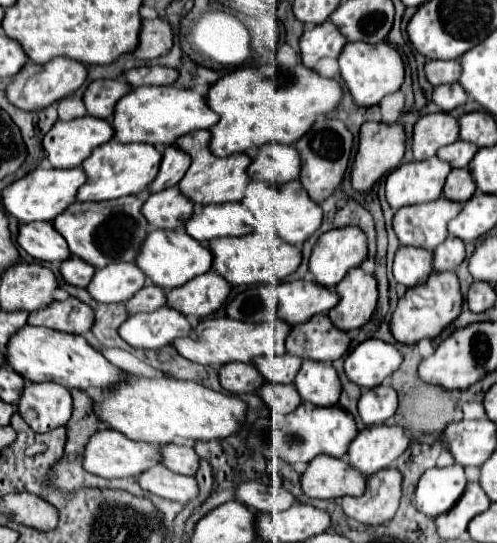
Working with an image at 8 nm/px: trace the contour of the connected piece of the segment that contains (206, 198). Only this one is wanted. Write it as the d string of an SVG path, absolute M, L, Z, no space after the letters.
M192 131L188 135L182 135L174 147L182 149L192 157L192 165L186 173L186 177L178 183L184 197L188 197L196 205L210 205L210 203L226 203L226 201L242 201L246 193L246 185L250 183L250 177L246 173L250 165L250 157L246 153L234 153L230 157L214 157L208 149L210 131Z

